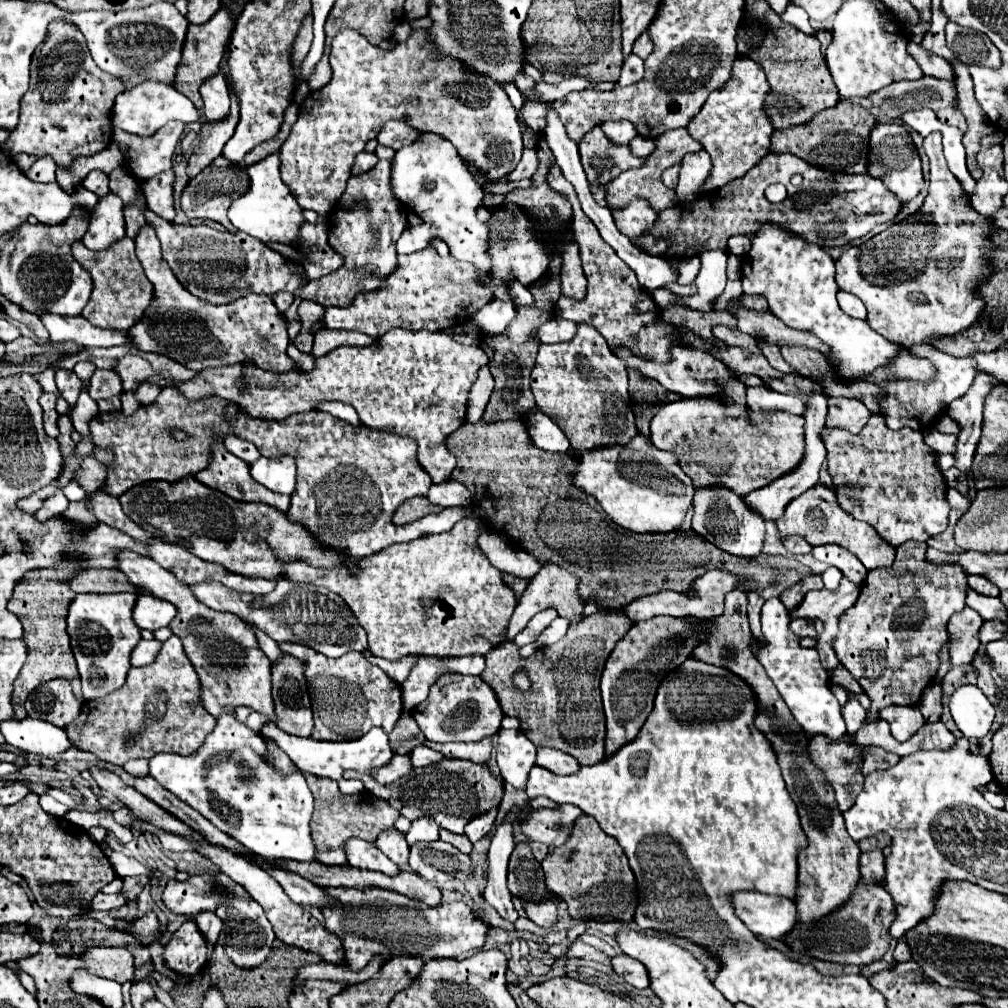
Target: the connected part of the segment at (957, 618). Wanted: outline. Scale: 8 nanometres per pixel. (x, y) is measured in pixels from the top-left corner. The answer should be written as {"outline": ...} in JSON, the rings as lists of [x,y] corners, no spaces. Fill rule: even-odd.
{"outline":[[[965,608],[957,614],[951,616],[949,624],[947,624],[947,632],[949,632],[949,662],[951,666],[963,666],[969,664],[977,650],[979,650],[979,628],[985,620],[981,616],[977,616],[977,612],[973,612],[971,608]]]}

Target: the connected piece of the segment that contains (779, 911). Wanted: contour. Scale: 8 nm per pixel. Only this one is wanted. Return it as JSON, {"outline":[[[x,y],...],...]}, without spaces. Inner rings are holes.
{"outline":[[[733,892],[731,904],[735,916],[753,932],[771,940],[781,940],[795,924],[795,902],[785,896],[769,896],[763,892]]]}

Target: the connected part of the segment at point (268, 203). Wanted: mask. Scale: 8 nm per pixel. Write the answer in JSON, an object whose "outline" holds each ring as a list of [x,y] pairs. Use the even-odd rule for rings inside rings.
{"outline":[[[273,152],[267,158],[245,168],[245,172],[249,176],[249,188],[243,196],[233,200],[233,204],[229,206],[231,224],[239,232],[255,236],[265,244],[269,244],[269,242],[293,244],[293,240],[297,238],[299,226],[305,222],[301,206],[297,204],[297,200],[293,200],[293,196],[289,196],[289,188],[285,188],[285,184],[281,180],[281,172],[279,172],[281,158],[279,158],[279,154],[281,152]]]}

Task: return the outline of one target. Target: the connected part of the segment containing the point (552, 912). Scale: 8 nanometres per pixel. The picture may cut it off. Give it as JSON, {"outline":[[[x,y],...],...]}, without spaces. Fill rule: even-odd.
{"outline":[[[525,904],[529,920],[539,924],[541,928],[551,928],[557,922],[557,906],[555,904]]]}

